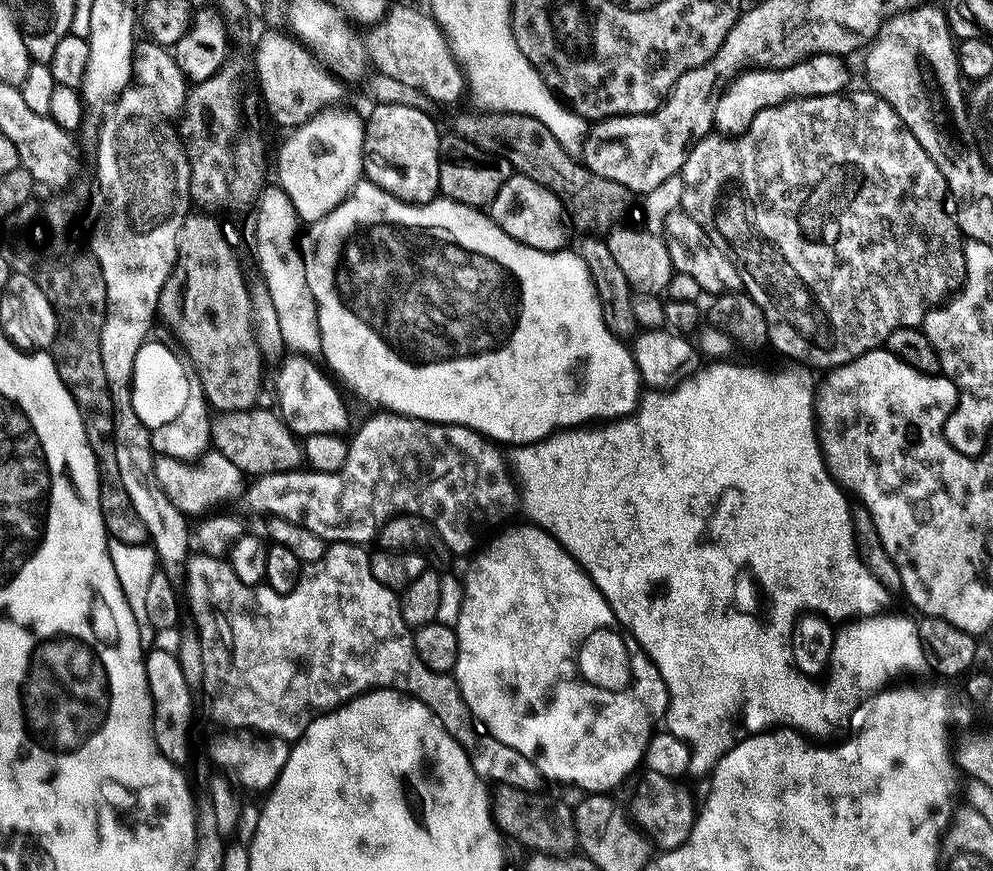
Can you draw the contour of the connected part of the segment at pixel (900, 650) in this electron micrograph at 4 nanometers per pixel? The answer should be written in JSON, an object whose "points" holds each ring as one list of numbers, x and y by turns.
{"points":[[888,615,860,618,836,632,825,680,823,683,812,681,812,688,818,688,818,704,824,704,824,712,836,712,834,716,842,716,842,724,832,732,826,732,826,740,845,737,851,729,854,712,861,709,870,695,885,687,888,678,902,671,927,669,925,651,918,636,918,622,906,616]]}

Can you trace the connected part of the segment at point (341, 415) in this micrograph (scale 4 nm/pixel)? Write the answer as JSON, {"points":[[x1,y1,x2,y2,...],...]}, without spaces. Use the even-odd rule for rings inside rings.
{"points":[[288,354,279,361,281,364,276,372,275,404,278,415,284,419,285,426,300,438,314,434,347,433,348,408,340,397,341,389,334,383,333,377,312,360,315,359,304,354]]}

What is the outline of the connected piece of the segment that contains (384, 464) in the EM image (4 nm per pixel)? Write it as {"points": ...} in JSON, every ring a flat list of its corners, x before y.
{"points":[[383,410,377,411,372,415,376,416,370,417,356,433,354,433,355,431,351,433,350,443,348,445,348,458,340,472,297,470,295,472,275,472,269,476,255,477,255,479,245,487,242,493,242,501,244,500,245,506,248,507,250,511,257,512,260,516,268,516,267,518,275,518,278,520,288,520,291,524,301,524,306,530,310,530,314,534,321,536,325,542,359,544,361,546,367,545,369,543,367,540,375,541,379,528,382,527,390,517,415,514,421,516,424,520,430,521,432,525,434,525,442,538,445,549,447,549,449,553,452,551,454,555,465,555,464,557,475,553,478,545,485,537,495,533,501,526,507,525,509,521,511,521,508,519,510,519,515,512,518,512,522,504,522,492,518,487,517,477,510,467,509,457,507,455,503,456,503,454,500,453,503,452,501,445,493,442,491,439,485,438,481,432,475,432,466,426,458,426,457,424,435,424,429,420,415,420,412,416,397,416,394,412,386,412]]}

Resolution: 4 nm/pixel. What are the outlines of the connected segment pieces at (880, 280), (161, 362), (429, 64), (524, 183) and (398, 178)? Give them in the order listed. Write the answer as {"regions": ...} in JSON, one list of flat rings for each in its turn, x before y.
{"regions":[[[863,90,856,96,856,104,852,100,847,100,847,95,837,94,834,96,798,96,795,100,788,100,785,104,775,104,766,110,762,110,754,118,754,122,750,122,750,126,745,132,741,132,739,136,730,136,727,134,709,134,703,136,697,144,693,144,692,149,688,151,688,157,684,163,684,167,680,172,680,179,684,182,684,189,680,192,680,200,678,200,679,207,685,210,695,210,702,207,705,212,708,212,709,206,701,202,706,197,716,195,719,191,719,184,724,183,725,180,737,179,738,182,744,183,745,189,749,191,749,195,756,207,761,208,765,213,765,224,762,225,764,232,780,245,783,249,783,255,788,256,788,252,792,252,792,260,804,260,804,256,808,256,808,260,812,260,812,252,800,252,800,244,796,244,796,240,792,240,792,236,808,236,808,244,812,244,812,228,820,228,820,212,816,212,816,208,820,208,820,204,800,204,800,200,804,200,804,196,824,196,824,192,832,192,832,319,831,324,836,327,836,332,840,332,840,340,844,340,844,344,848,344,848,348,852,348,852,352,857,352,859,356,872,352,875,348,887,345,890,334,896,328,920,328,924,321,925,312,939,305,950,293,958,289,964,279,964,258,963,250,965,244,965,237,960,235,960,228,956,225,953,213,944,209,944,200,946,204,946,197,948,196,948,184,942,178,942,174,938,170,938,166,934,166,934,161,930,159,930,154,926,154,926,150,922,150,922,145,918,143,918,138,914,138,914,134,910,134,910,130,902,122,902,118,898,118,896,111,882,99,881,96,876,95,871,90]],[[147,340,139,347,134,360,131,390,134,412,149,431,174,422,182,414,190,396,190,374,183,359,178,354,177,356,164,343]],[[404,4,401,8,395,8,372,31,367,33,366,43,368,56,373,69,381,76,395,78,397,82,403,82,405,86,414,86,414,90,421,92,429,101,437,100,440,104,456,104,466,96,466,75,456,55,452,53,452,46,448,37,440,29,436,19,427,11,419,12,416,8]],[[519,174,506,178,506,182,502,182,502,190,494,194,490,205,490,215,492,221,519,244,525,244,543,252,562,252,569,247,568,213,564,211,558,197,550,190,546,190,546,186,538,186,534,178,526,178]],[[376,104,373,112,366,116,364,123,364,168,363,175,372,183,377,184,382,190,389,192,394,198,405,200,407,204,425,204,431,200,437,199,440,191,440,179,438,178,438,162,440,161,440,137,441,129,436,129,436,124,427,116,424,108,415,108,414,106,402,106,401,104]]]}

